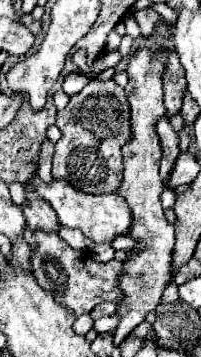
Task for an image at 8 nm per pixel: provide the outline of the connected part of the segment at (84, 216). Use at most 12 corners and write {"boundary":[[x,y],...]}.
{"boundary":[[67,180],[27,182],[67,228],[93,242],[127,235],[117,194],[87,194]]}

